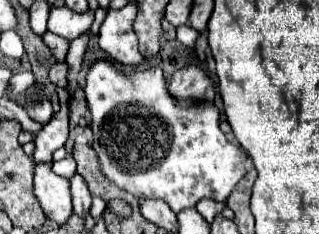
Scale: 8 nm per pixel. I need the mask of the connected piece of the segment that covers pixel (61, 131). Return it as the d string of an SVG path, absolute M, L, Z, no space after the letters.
M57 87L56 92L59 96L60 112L46 124L34 138L36 142L36 152L34 160L52 164L52 154L62 148L68 140L68 92L66 88Z

